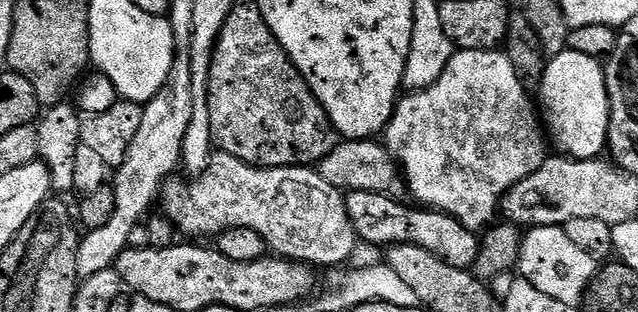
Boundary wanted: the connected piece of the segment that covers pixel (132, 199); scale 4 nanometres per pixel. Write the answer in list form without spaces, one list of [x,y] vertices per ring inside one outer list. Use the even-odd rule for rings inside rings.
[[[190,82],[173,87],[164,84],[143,107],[139,127],[132,137],[120,165],[116,168],[111,188],[111,210],[106,222],[99,228],[90,230],[78,249],[77,274],[80,278],[91,279],[108,272],[125,248],[132,228],[142,219],[158,187],[174,171],[183,157],[185,132],[194,124],[194,92]]]

